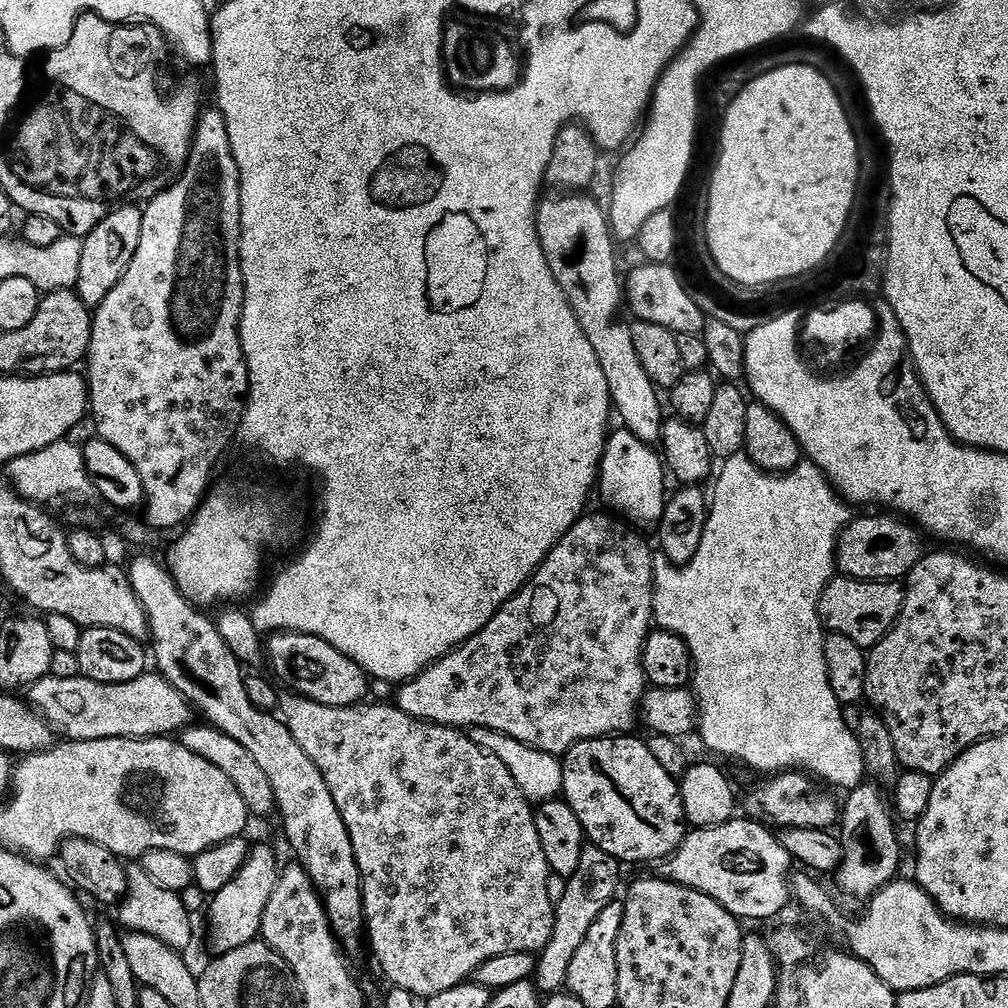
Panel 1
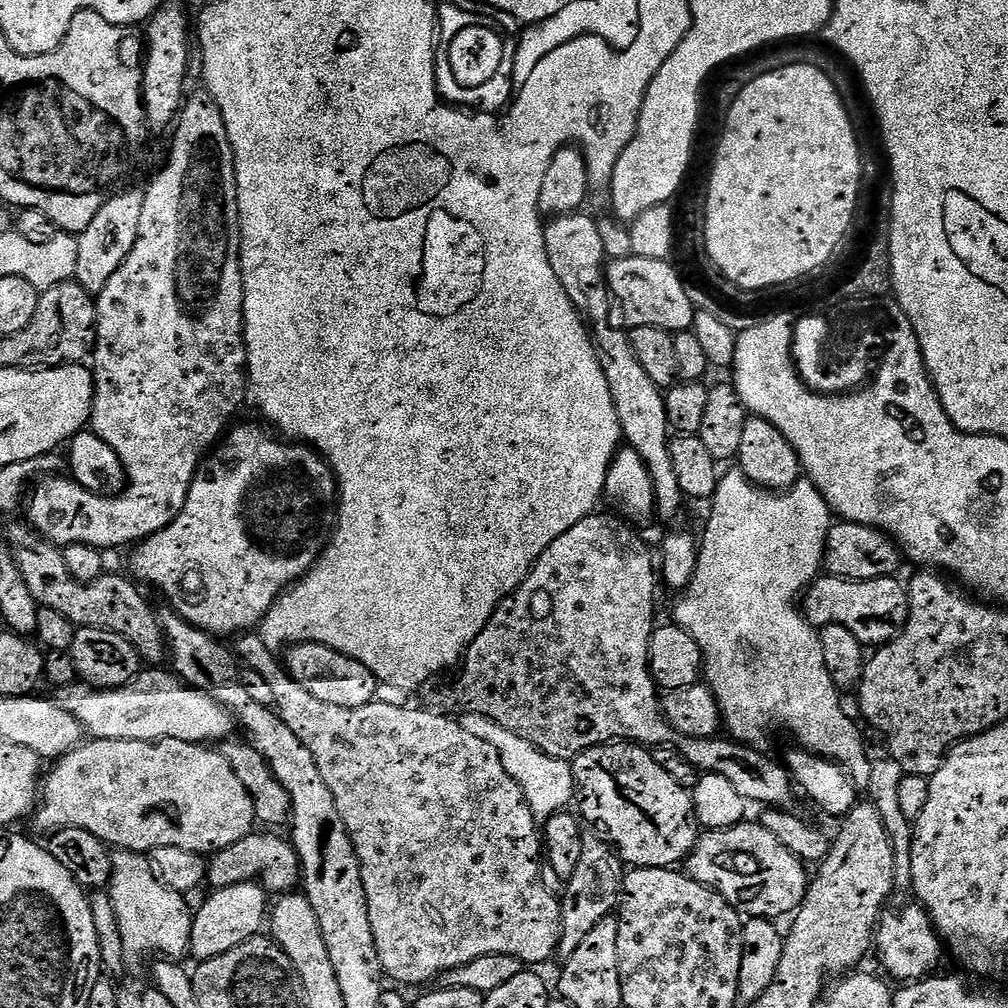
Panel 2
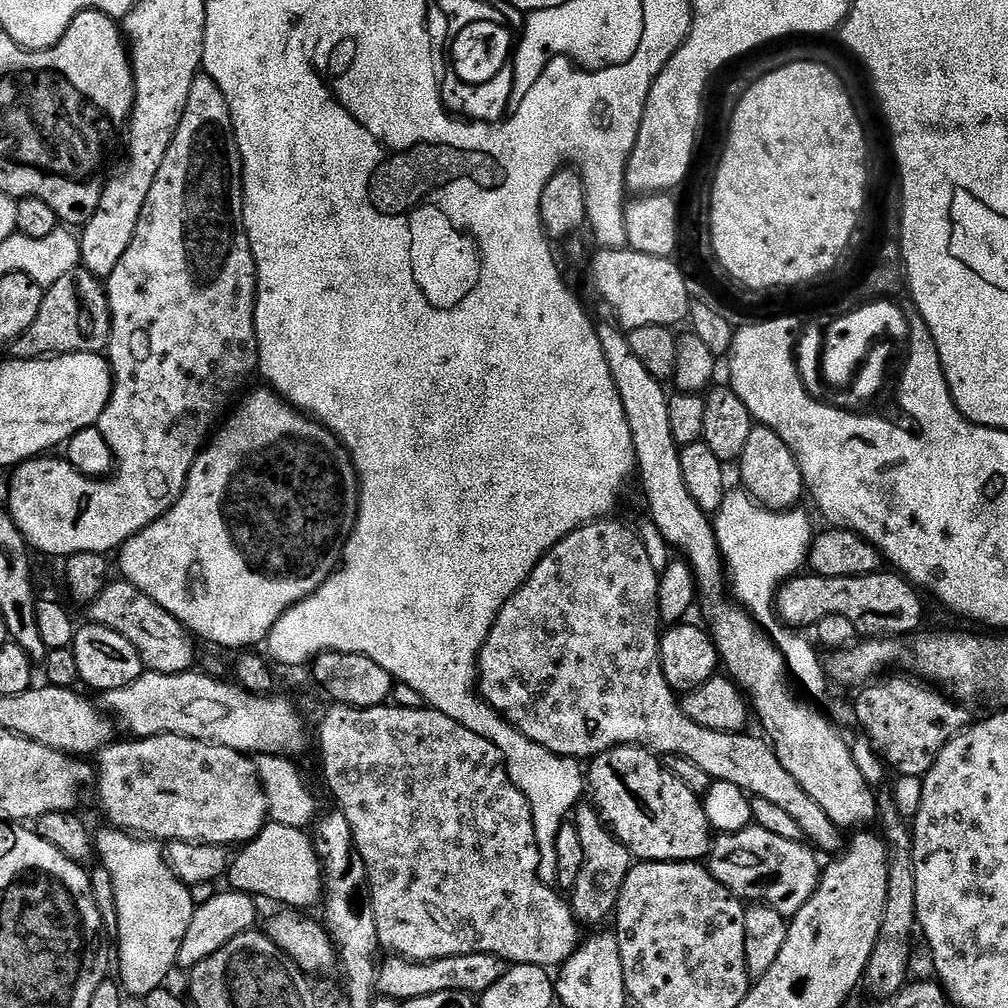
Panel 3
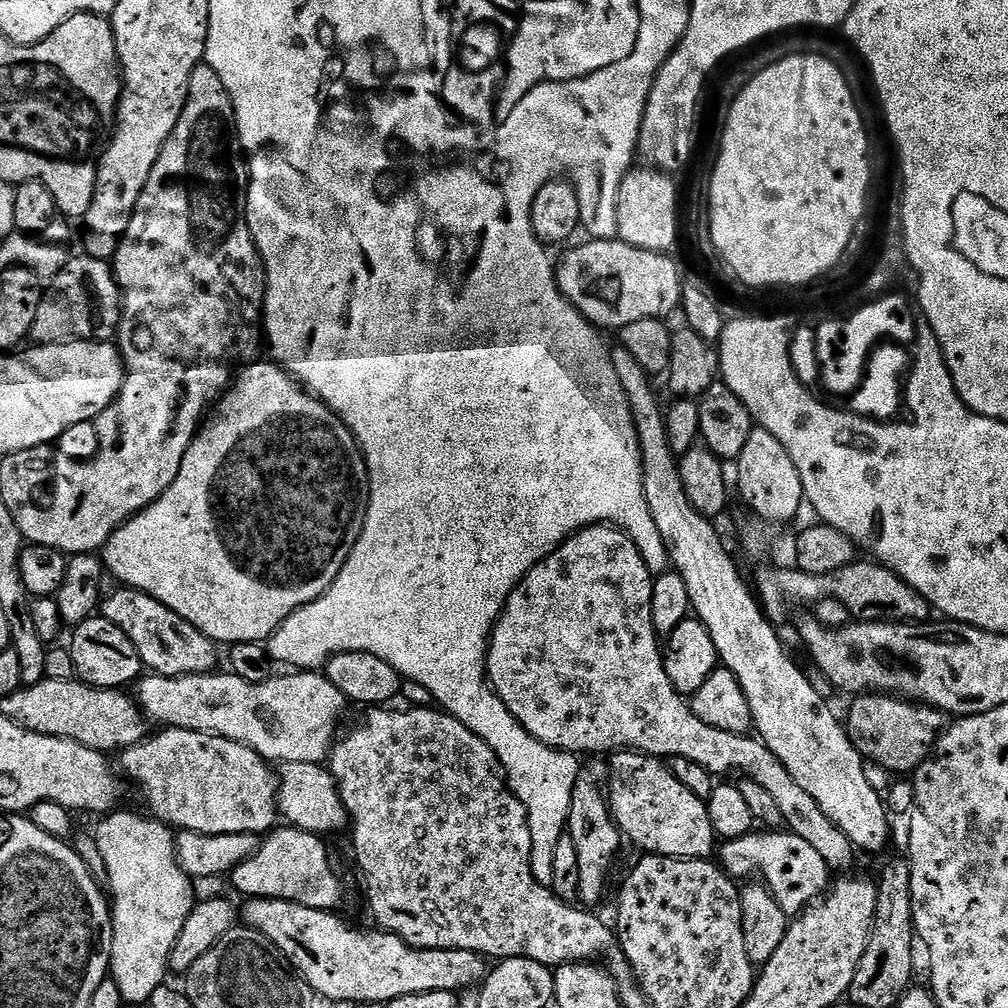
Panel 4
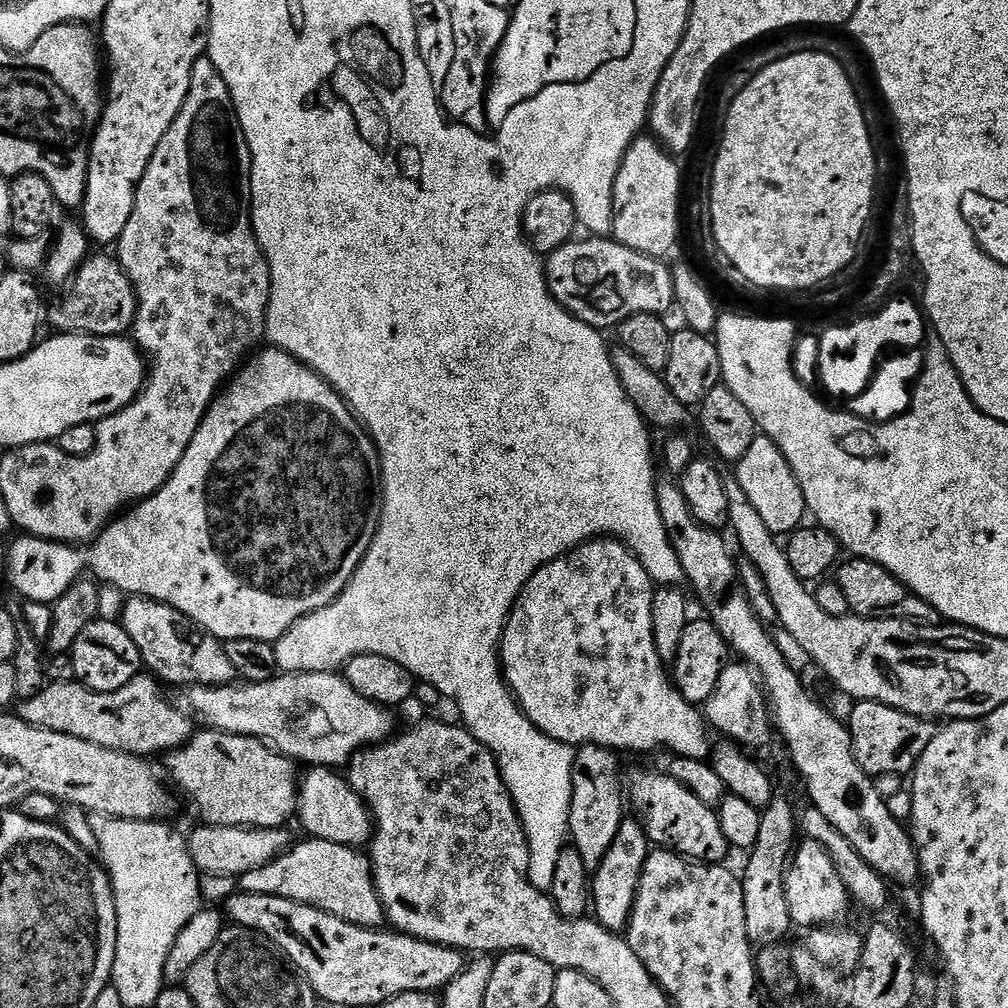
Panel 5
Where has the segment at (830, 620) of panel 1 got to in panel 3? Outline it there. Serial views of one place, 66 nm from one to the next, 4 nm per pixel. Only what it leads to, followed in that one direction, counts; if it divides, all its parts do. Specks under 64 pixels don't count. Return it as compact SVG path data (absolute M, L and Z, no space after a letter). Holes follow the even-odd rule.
M881 570L865 576L843 576L842 578L804 575L797 574L792 579L784 581L776 592L774 607L777 617L794 630L811 629L819 620L826 618L826 614L842 614L844 618L850 618L850 622L854 622L857 633L861 637L904 638L915 633L924 620L924 604L920 601L921 593L917 585L895 571Z

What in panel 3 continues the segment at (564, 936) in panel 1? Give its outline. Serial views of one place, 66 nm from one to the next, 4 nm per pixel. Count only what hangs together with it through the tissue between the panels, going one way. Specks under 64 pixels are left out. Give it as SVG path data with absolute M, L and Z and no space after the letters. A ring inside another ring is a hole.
M584 802L575 809L574 823L578 830L578 839L582 842L582 870L578 870L578 882L570 890L572 913L581 925L600 926L604 919L616 911L618 894L622 894L622 882L632 869L634 857L626 846L608 829L600 813L591 803Z

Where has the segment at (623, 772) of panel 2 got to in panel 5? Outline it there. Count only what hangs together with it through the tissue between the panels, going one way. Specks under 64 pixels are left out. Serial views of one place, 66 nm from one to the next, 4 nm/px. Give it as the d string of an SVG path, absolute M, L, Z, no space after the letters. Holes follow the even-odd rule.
M632 772L628 776L627 773L626 792L631 807L632 804L636 807L635 815L643 824L645 834L656 848L667 848L702 864L724 864L727 861L730 845L726 842L726 834L722 834L719 815L702 806L702 802L698 802L686 786L678 786L672 776L651 776L648 772Z

